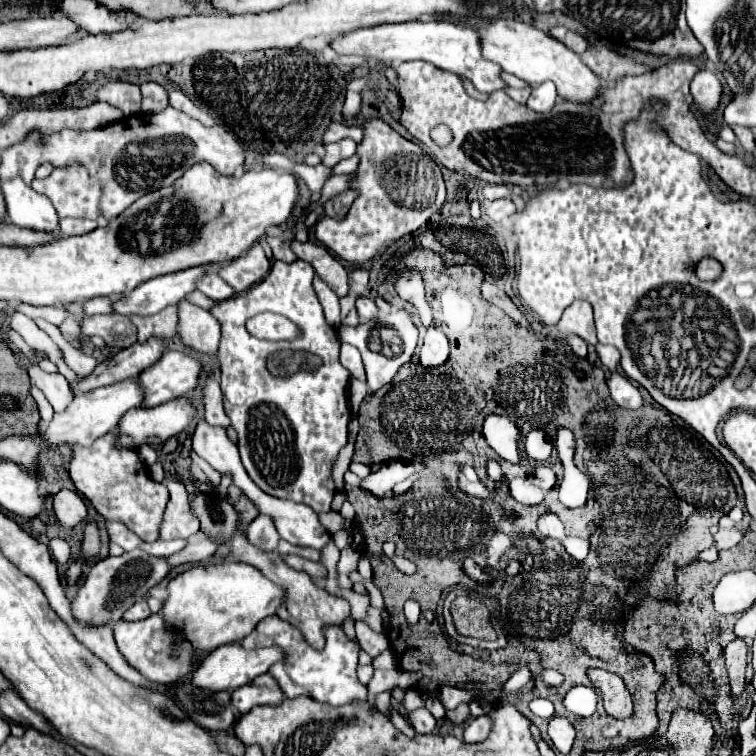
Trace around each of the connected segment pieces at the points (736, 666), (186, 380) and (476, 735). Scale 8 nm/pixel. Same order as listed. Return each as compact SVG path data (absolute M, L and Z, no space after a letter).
M739 638L739 642L731 642L727 652L727 674L729 674L729 684L731 684L731 696L741 696L745 688L745 666L747 666L747 646Z
M165 352L155 366L145 368L137 378L143 388L141 406L159 406L191 392L197 386L199 372L201 364L193 356L183 352Z
M477 716L465 726L465 742L483 742L491 732L491 720L487 716Z

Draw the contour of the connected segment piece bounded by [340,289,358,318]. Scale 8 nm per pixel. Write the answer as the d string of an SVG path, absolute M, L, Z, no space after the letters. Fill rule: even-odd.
M351 289L347 296L343 296L343 298L340 299L341 316L343 316L343 318L345 318L345 316L347 316L349 312L355 308L357 297L357 293Z

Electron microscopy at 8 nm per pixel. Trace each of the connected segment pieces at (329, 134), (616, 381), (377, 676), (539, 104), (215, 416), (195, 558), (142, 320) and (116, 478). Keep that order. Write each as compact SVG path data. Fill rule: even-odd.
M331 122L325 130L323 144L337 142L341 138L353 138L355 142L361 142L363 138L363 128L359 124L343 124L343 122Z
M613 370L613 376L607 380L607 386L611 390L611 398L621 406L621 408L629 408L629 410L637 410L643 406L643 398L639 388L625 376L617 374Z
M377 668L375 672L373 672L373 678L371 678L371 682L369 682L369 702L371 702L371 706L375 706L373 704L373 698L375 698L375 694L379 694L379 692L385 692L385 690L389 690L389 686L413 686L417 680L421 678L421 674L417 672L417 674L403 674L403 672L399 672L399 668L393 668L393 670L381 670L381 668Z
M545 82L541 86L535 86L529 100L527 100L527 106L533 110L533 112L549 112L553 108L557 100L557 90L555 90L555 84L553 82Z
M215 374L207 376L207 382L203 386L203 408L205 408L205 420L213 426L227 428L231 422L223 410L223 394L219 388L219 380Z
M199 531L195 536L191 536L187 543L189 546L183 552L177 552L171 558L167 558L169 564L181 566L181 564L189 564L189 562L201 562L201 560L207 560L209 556L213 556L217 546L213 542L209 542L205 537L202 531ZM204 538L205 544L199 544Z
M167 306L159 314L153 316L133 316L131 322L139 330L139 342L153 338L163 338L171 340L177 334L177 308Z
M115 432L95 440L89 448L75 446L69 474L75 488L93 504L93 508L107 520L125 524L145 542L159 538L159 524L163 520L169 492L165 484L153 482L147 474L147 466L137 458L135 450L115 448Z

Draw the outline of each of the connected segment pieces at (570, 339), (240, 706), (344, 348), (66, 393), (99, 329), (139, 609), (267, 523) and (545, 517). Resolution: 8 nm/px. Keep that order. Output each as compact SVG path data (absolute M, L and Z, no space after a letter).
M569 334L567 336L567 344L573 348L573 352L577 354L577 356L587 356L587 344L581 340L581 338L577 338L575 334Z
M261 674L249 684L231 692L231 704L237 708L239 714L247 714L253 706L279 704L279 700L283 700L283 692L279 684L267 674Z
M341 344L340 356L341 364L349 370L351 376L365 380L365 370L360 352L350 344Z
M37 364L29 366L27 372L31 376L31 384L37 386L45 394L45 398L49 400L49 404L53 406L55 412L63 412L69 406L69 402L73 400L73 394L69 390L69 382L65 380L63 374L45 372Z
M95 314L85 316L81 320L81 330L85 336L101 336L107 346L111 348L129 348L137 342L135 326L129 322L127 316L121 314Z
M137 602L137 604L133 604L133 606L123 614L123 620L135 622L135 620L143 620L143 618L147 618L149 614L151 614L151 612L149 612L147 602Z
M259 514L247 528L245 528L245 534L249 538L251 544L259 546L261 550L275 550L277 544L279 544L279 534L275 532L275 524L271 524L271 520L267 520L267 516Z
M553 513L543 514L537 522L539 532L545 537L562 540L565 537L564 526L559 518Z

